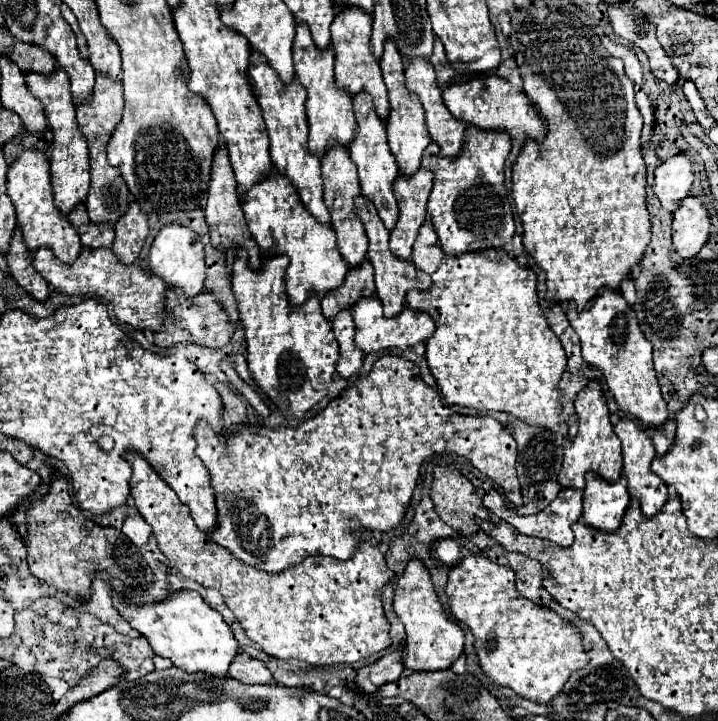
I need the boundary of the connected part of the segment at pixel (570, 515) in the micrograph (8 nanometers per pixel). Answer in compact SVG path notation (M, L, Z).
M489 489L483 497L483 505L499 519L507 521L509 525L513 525L517 531L525 533L525 535L531 535L531 537L539 537L539 539L549 539L557 545L563 545L563 547L569 547L573 543L573 531L571 531L571 525L575 521L579 521L579 513L581 513L581 507L583 507L583 493L579 489L563 489L559 491L559 495L555 497L555 501L551 501L543 511L535 513L535 515L519 515L517 511L513 511L507 501L497 493L497 489Z

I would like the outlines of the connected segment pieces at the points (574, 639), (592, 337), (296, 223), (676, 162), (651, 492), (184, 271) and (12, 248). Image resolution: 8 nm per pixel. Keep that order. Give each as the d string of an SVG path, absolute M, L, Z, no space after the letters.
M467 555L451 569L445 591L449 595L453 615L463 621L475 635L475 649L485 675L497 685L511 687L517 695L535 703L549 703L563 689L569 675L587 665L589 657L583 649L579 629L559 613L527 601L525 597L519 597L515 589L515 573L511 567L497 565L483 555Z
M601 289L583 311L577 311L577 305L569 301L567 319L581 339L583 359L605 375L609 391L613 393L619 409L633 415L645 425L661 427L667 419L667 407L661 397L657 375L653 369L653 345L643 337L637 315L627 305L621 291Z
M275 167L271 169L271 177L263 177L263 181L259 181L259 185L253 185L247 191L247 197L243 197L243 211L245 211L245 219L251 229L251 235L255 237L263 255L267 255L267 257L287 255L289 257L291 263L287 267L285 281L287 281L287 295L289 295L291 305L305 303L311 293L323 297L329 291L335 291L343 283L343 277L347 275L349 269L347 269L347 263L343 261L343 255L337 249L335 231L331 229L331 223L319 225L315 221L315 217L311 217L311 213L307 213L305 205L299 201L299 195L295 193L291 181L283 181L283 177L275 177Z
M675 155L655 169L653 191L667 211L675 211L683 197L689 197L693 185L693 167L685 155Z
M623 417L615 423L615 433L623 443L623 469L625 469L627 481L629 481L629 495L641 503L643 515L651 517L651 515L659 513L667 501L667 485L663 485L663 481L659 481L659 477L651 471L651 461L655 457L653 441L645 433L645 429L635 425L635 421L631 421L627 417Z
M169 223L169 225L161 227L161 231L157 233L157 237L151 245L149 261L151 261L151 273L165 279L167 285L183 289L187 297L197 295L203 289L205 269L207 269L205 267L205 249L203 249L199 235L193 229L189 229L181 223Z
M19 227L15 229L11 243L9 243L9 251L5 255L7 263L9 263L9 271L11 275L17 279L17 283L37 301L45 301L49 297L49 285L47 281L35 271L33 263L33 253L27 251L27 245L23 245L23 235L19 233Z

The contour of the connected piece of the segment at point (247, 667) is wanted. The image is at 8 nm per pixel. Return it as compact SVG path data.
M239 653L235 655L235 661L231 661L231 669L229 675L241 683L275 683L271 671L265 667L263 661L257 661L253 657L249 657L247 653Z

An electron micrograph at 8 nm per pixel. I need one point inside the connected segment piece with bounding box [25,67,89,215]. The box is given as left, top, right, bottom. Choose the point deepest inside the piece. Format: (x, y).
(70, 155)

